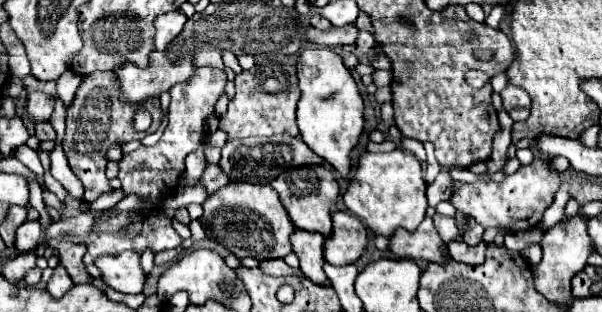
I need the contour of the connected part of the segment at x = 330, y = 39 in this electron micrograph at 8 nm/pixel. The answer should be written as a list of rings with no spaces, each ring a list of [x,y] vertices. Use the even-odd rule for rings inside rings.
[[[354,24],[342,26],[342,28],[330,28],[326,32],[308,26],[306,28],[306,40],[318,44],[318,46],[328,46],[328,48],[336,48],[336,46],[346,46],[346,44],[354,44]]]

